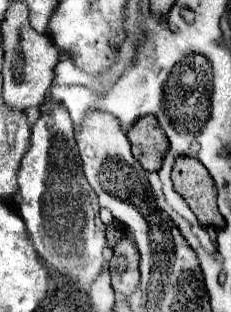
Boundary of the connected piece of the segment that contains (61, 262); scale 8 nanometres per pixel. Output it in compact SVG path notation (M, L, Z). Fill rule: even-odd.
M53 102L35 120L31 128L29 148L23 154L17 172L17 182L19 182L19 214L27 226L29 238L37 254L61 274L89 274L89 282L95 282L95 278L105 270L105 256L103 256L105 224L99 218L99 204L93 188L89 194L89 184L87 178L83 176L83 164L79 160L77 144L73 138L73 122L65 106Z

